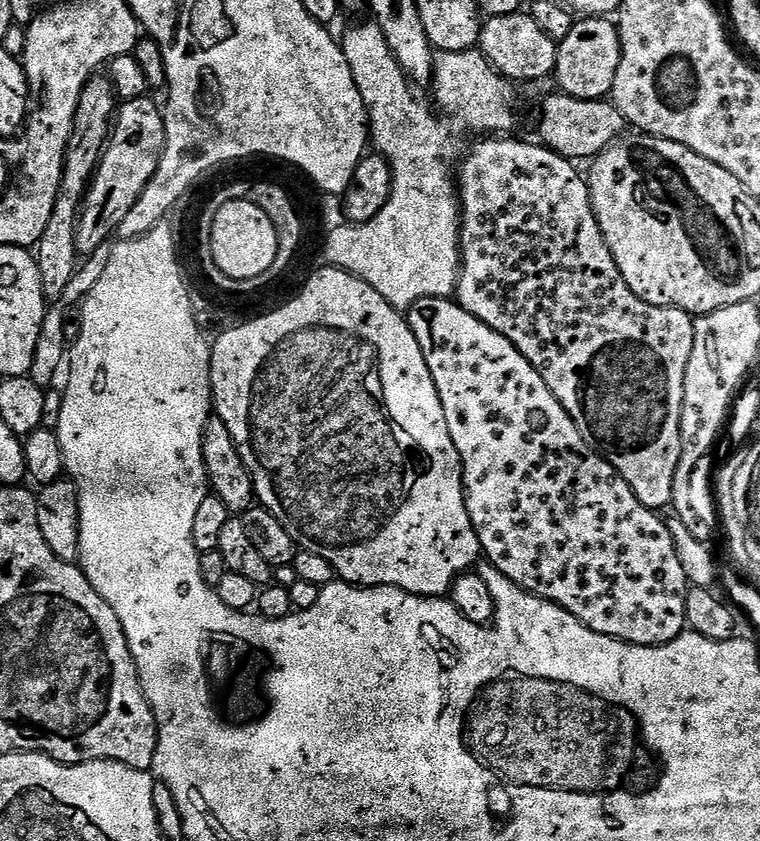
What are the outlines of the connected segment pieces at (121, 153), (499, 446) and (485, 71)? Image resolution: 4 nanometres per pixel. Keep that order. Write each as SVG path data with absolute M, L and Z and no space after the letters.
M147 95L135 97L133 100L125 100L119 105L114 117L114 127L106 141L103 156L100 157L100 165L96 168L96 175L92 178L87 192L84 193L80 210L80 223L76 226L76 250L80 254L89 254L98 249L103 243L113 239L116 227L134 210L134 202L146 190L146 186L156 177L156 171L160 165L160 156L164 153L164 114L161 105L148 100Z
M431 296L414 302L406 309L406 319L414 338L418 338L418 346L426 358L426 366L434 378L434 386L438 390L438 398L442 402L442 410L446 414L446 426L450 430L450 438L454 438L454 446L460 455L460 464L464 468L464 501L470 514L470 522L478 534L481 553L487 563L493 564L510 582L514 582L522 590L533 592L544 600L554 602L564 608L578 622L582 622L590 630L627 644L637 644L653 648L659 644L668 644L681 636L686 630L686 598L690 587L686 578L686 570L682 570L682 562L678 562L678 550L663 519L659 520L653 509L642 506L621 476L610 466L604 457L593 452L586 437L578 430L578 426L566 414L564 407L550 394L550 386L542 382L538 370L530 366L530 362L502 334L498 334L490 326L486 326L474 314L470 314L463 306L452 298Z
M479 50L470 52L442 52L434 60L434 89L436 104L460 128L469 128L476 134L508 134L516 124L516 88L511 80L505 80L492 63Z

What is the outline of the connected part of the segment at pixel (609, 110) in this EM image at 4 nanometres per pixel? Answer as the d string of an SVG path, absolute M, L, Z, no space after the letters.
M553 92L542 104L539 139L559 156L573 162L591 161L625 135L626 121L616 105L603 100L579 100Z

